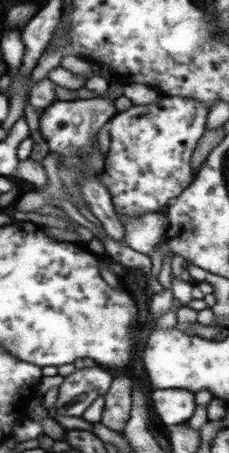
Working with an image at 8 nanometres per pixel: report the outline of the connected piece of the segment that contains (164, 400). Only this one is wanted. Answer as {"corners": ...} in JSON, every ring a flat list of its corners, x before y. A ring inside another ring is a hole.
{"corners":[[152,389,153,409,168,427,186,423,195,415,195,393,187,389]]}

